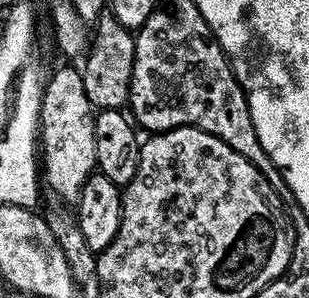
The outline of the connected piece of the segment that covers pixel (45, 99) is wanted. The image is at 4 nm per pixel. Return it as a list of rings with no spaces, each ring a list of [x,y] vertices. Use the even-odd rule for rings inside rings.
[[[75,67],[61,68],[53,77],[46,79],[41,94],[41,123],[39,125],[39,164],[43,169],[43,180],[58,196],[61,202],[76,202],[83,188],[83,182],[95,171],[97,155],[95,154],[95,126],[93,118],[95,110],[91,102],[87,102],[87,90],[83,90],[83,78]]]

